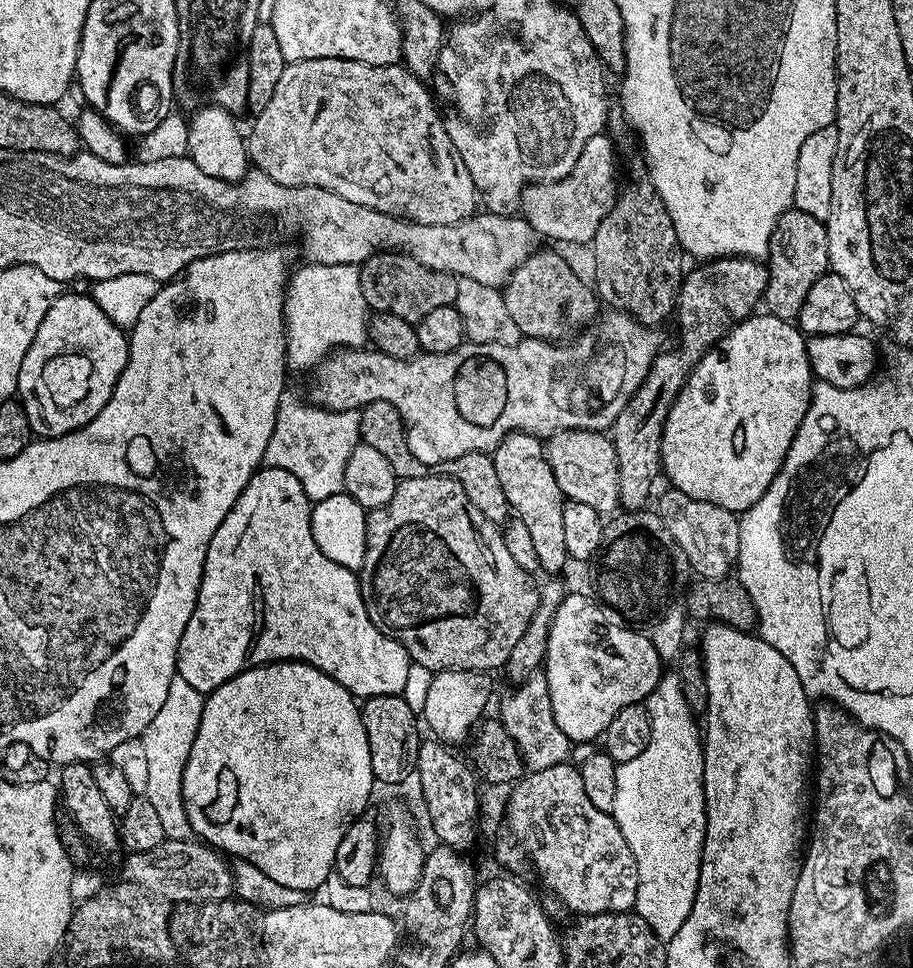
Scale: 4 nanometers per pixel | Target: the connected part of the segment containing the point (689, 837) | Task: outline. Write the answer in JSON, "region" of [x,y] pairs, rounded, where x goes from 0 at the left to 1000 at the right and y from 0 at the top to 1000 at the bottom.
{"region":[[[739,696],[724,697],[721,709],[711,717],[708,730],[712,738],[712,767],[708,767],[708,775],[699,779],[699,783],[690,783],[690,787],[675,790],[675,803],[677,804],[677,820],[673,824],[673,837],[669,842],[675,847],[675,852],[681,857],[681,866],[690,873],[690,882],[694,882],[694,890],[699,895],[699,924],[697,925],[697,937],[694,941],[721,965],[721,969],[728,973],[738,969],[745,960],[745,951],[756,944],[760,936],[760,928],[765,924],[765,911],[767,910],[767,892],[769,890],[769,878],[773,866],[773,824],[771,823],[771,771],[769,768],[768,749],[762,749],[763,737],[756,733],[751,725],[751,717],[747,717],[747,705]]]}

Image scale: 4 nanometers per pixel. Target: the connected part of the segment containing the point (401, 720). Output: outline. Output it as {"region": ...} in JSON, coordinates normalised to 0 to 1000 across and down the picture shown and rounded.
{"region":[[[441,718],[402,720],[398,724],[394,741],[401,750],[401,762],[405,767],[409,803],[421,810],[438,810],[447,801],[450,803],[456,796],[462,759],[460,760],[458,737],[445,729]]]}

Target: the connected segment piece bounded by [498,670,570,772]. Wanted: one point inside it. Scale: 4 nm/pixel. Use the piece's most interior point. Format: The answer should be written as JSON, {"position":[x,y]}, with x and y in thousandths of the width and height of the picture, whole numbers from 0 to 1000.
{"position":[576,738]}

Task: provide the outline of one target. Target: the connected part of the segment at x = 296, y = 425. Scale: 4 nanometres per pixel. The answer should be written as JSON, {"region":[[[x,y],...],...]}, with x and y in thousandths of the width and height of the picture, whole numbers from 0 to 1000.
{"region":[[[312,403],[309,411],[304,411],[300,448],[296,448],[288,482],[318,486],[331,498],[331,506],[335,506],[338,517],[345,519],[377,507],[379,477],[383,477],[383,469],[395,458],[394,427],[363,426],[348,420],[329,405]]]}

